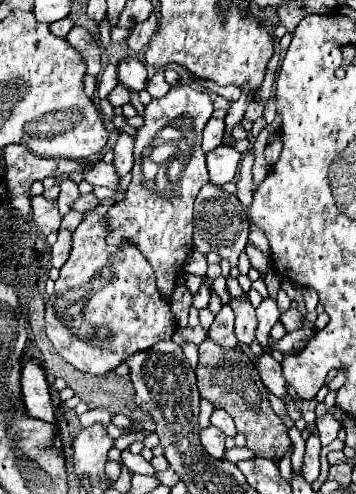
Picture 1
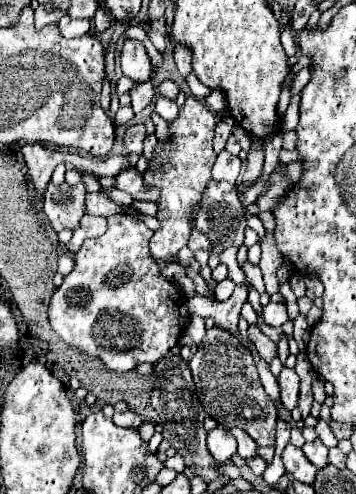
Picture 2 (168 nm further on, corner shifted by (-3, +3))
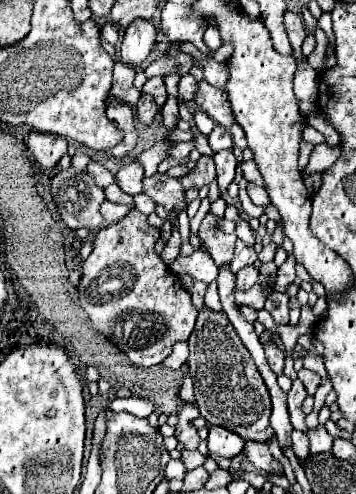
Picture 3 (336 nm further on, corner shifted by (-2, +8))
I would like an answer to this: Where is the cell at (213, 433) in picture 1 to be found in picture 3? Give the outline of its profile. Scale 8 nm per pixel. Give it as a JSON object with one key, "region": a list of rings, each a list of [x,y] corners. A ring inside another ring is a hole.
{"region":[[[211,426],[209,436],[207,436],[207,446],[209,446],[209,452],[213,452],[217,456],[233,458],[233,456],[241,454],[243,438],[237,436],[235,432],[229,432],[227,428]]]}

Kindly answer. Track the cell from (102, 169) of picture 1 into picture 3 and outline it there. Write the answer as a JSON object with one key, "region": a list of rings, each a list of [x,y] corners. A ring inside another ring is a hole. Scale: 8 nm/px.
{"region":[[[153,174],[153,176],[145,176],[143,178],[143,192],[155,202],[155,204],[163,204],[167,210],[171,208],[179,208],[183,210],[185,206],[185,194],[183,188],[179,184],[177,178],[169,178],[167,174]]]}

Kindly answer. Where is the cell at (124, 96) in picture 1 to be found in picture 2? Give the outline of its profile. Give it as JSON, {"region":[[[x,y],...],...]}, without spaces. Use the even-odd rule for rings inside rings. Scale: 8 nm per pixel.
{"region":[[[144,81],[144,83],[138,83],[134,89],[130,89],[130,95],[132,95],[134,113],[140,113],[146,105],[150,105],[156,99],[156,89],[152,81]]]}

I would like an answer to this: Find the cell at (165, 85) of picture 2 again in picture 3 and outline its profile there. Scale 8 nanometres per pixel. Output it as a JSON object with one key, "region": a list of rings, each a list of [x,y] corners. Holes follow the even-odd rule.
{"region":[[[185,74],[181,76],[179,80],[179,102],[187,102],[187,100],[193,100],[193,92],[195,92],[195,78],[191,74]]]}

